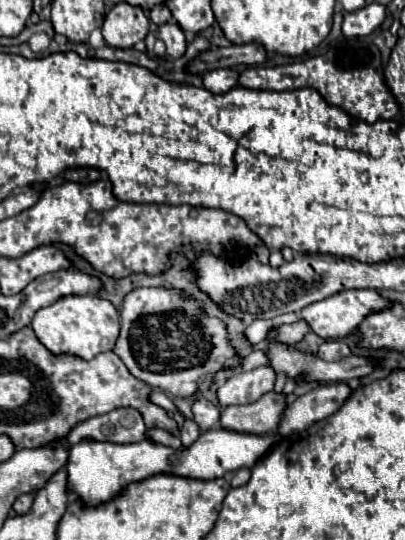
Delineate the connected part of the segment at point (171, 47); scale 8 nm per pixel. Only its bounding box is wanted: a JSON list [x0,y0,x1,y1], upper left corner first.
[155,22,185,58]

